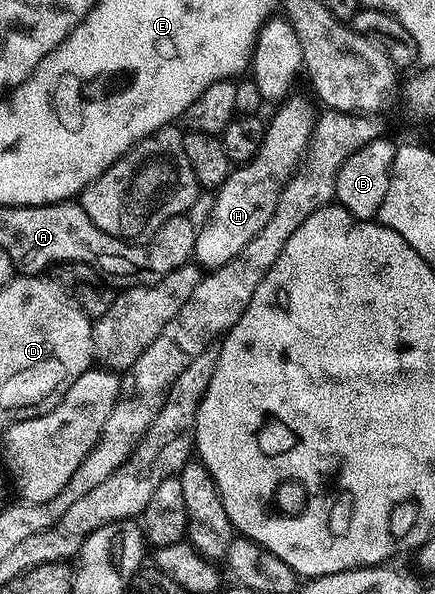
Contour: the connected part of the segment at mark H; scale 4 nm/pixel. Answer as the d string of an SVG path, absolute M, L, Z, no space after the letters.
M295 94L283 99L272 119L267 119L264 135L252 159L239 163L215 191L212 211L204 226L202 222L196 232L194 258L201 267L215 268L234 260L234 256L238 256L238 252L242 252L242 248L246 248L246 244L266 228L266 220L274 216L274 208L278 208L286 184L296 175L296 169L308 153L318 117L317 103L311 97Z

